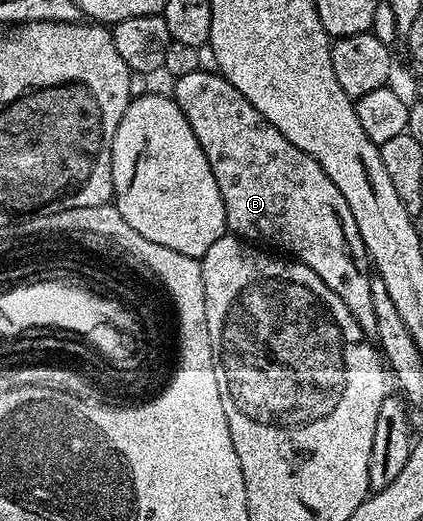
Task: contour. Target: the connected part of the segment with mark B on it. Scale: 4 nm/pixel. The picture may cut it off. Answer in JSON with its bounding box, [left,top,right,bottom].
[172,68,376,339]

